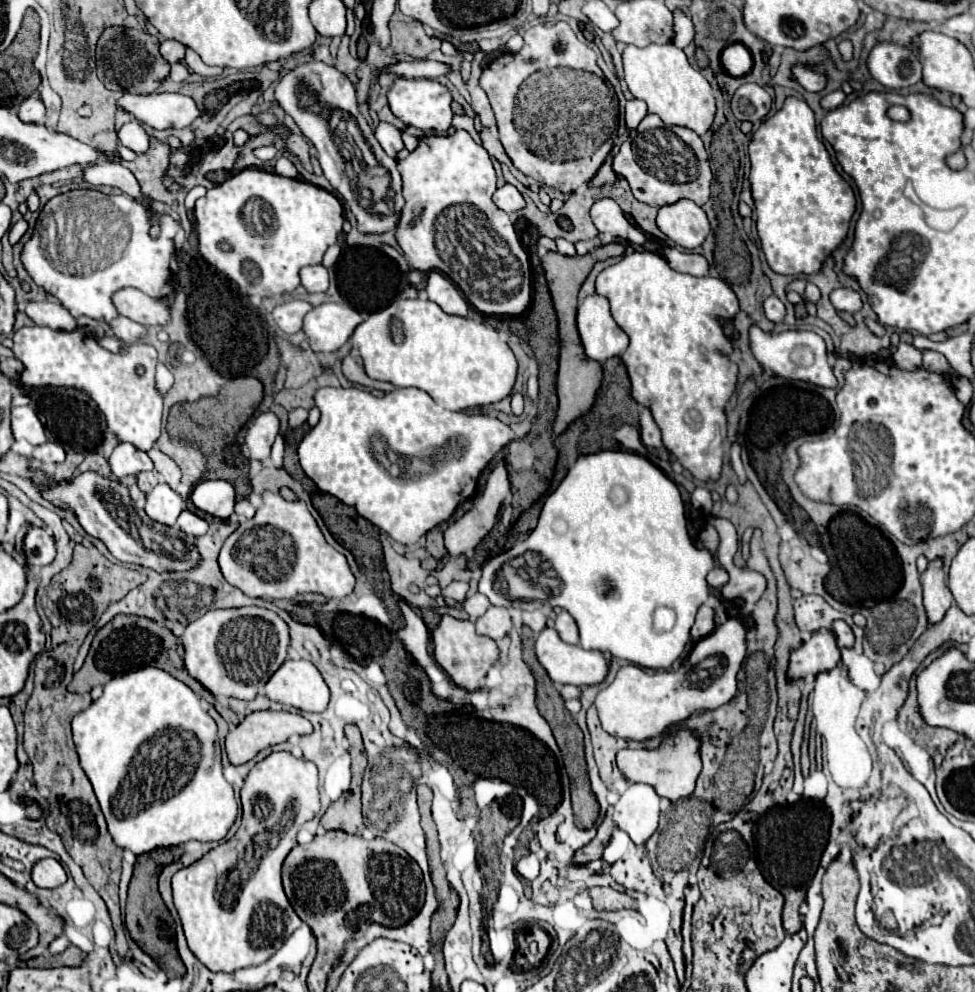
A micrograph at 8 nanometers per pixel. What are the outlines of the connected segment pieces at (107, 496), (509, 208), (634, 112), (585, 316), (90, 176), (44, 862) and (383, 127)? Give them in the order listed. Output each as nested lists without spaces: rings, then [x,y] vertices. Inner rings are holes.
[[[84,471],[76,477],[70,477],[66,481],[60,481],[60,483],[40,483],[40,493],[44,499],[48,499],[50,503],[54,503],[56,507],[60,509],[66,509],[66,511],[72,511],[78,519],[78,523],[82,525],[82,529],[94,537],[94,539],[100,539],[108,551],[122,563],[134,563],[134,565],[140,565],[140,567],[148,567],[148,569],[154,569],[158,573],[164,573],[164,571],[190,571],[194,567],[198,567],[200,563],[200,555],[196,551],[194,545],[188,545],[182,541],[184,533],[174,529],[174,527],[164,527],[156,521],[150,521],[148,517],[144,517],[138,509],[130,507],[128,503],[122,503],[122,505],[116,505],[116,493],[118,489],[122,489],[124,485],[120,481],[112,481],[100,473],[94,473],[94,471]],[[130,513],[138,513],[138,519],[152,527],[158,535],[164,535],[166,539],[162,547],[154,547],[152,543],[146,543],[132,535],[130,533]]]
[[[504,185],[504,187],[500,187],[500,189],[496,189],[496,193],[494,193],[494,203],[502,209],[502,211],[506,211],[506,213],[514,213],[514,211],[520,211],[526,203],[524,203],[524,197],[520,195],[520,191],[514,187],[514,185]]]
[[[632,99],[626,103],[626,129],[634,129],[638,127],[638,123],[646,117],[646,103],[638,101],[638,99]]]
[[[586,297],[578,305],[576,321],[584,351],[590,359],[604,363],[610,357],[622,355],[622,351],[628,347],[628,337],[612,319],[608,301],[604,297]]]
[[[106,161],[106,163],[98,163],[94,167],[88,167],[84,171],[84,179],[92,185],[110,185],[110,187],[118,187],[122,193],[132,195],[134,199],[138,199],[138,203],[142,203],[144,207],[150,207],[150,235],[158,235],[158,219],[154,217],[154,209],[148,203],[146,195],[142,193],[136,177],[118,161]]]
[[[40,859],[34,863],[30,877],[40,889],[56,889],[66,883],[66,871],[56,859]]]
[[[378,123],[374,129],[374,135],[378,139],[378,143],[382,145],[382,149],[390,155],[396,157],[396,153],[404,147],[402,139],[400,139],[400,129],[388,125],[388,123]]]

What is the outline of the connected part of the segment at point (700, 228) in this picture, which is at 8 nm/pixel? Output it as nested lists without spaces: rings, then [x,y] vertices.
[[[680,199],[678,203],[660,207],[656,223],[664,235],[686,249],[702,245],[702,241],[710,233],[710,223],[704,209],[688,199]]]

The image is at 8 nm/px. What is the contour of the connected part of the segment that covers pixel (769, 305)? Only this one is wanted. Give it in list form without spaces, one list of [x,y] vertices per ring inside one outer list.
[[[770,295],[770,297],[764,301],[764,313],[766,313],[766,317],[768,317],[770,321],[774,321],[774,323],[782,323],[784,317],[786,317],[784,303],[782,303],[778,297],[774,297],[774,295]]]

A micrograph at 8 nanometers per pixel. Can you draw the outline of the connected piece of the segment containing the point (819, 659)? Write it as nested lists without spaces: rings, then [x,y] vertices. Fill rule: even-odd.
[[[830,629],[816,631],[808,641],[790,651],[788,665],[788,681],[804,679],[806,675],[818,675],[822,671],[830,671],[838,665],[840,651],[836,647],[836,637]]]

